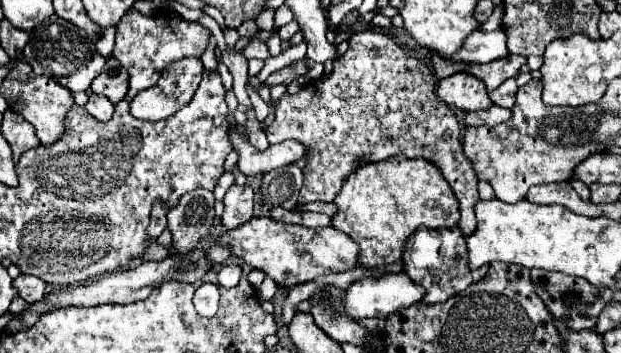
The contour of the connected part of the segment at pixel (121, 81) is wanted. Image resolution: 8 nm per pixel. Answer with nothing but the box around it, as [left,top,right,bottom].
[90,57,128,105]

